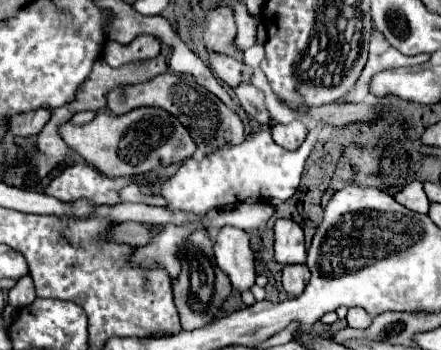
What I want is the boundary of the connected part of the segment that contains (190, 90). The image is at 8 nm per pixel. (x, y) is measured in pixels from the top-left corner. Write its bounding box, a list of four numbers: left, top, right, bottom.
[106,73,244,155]

